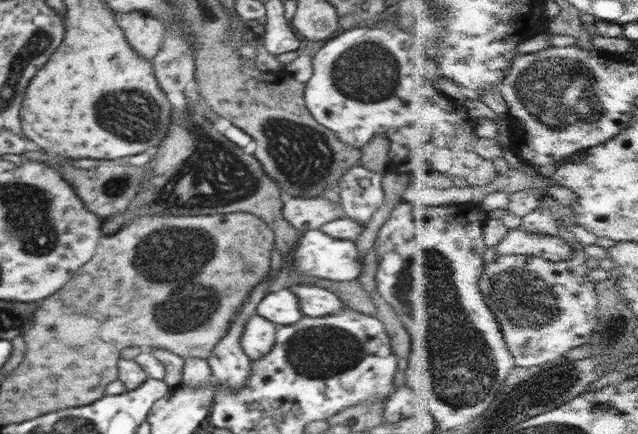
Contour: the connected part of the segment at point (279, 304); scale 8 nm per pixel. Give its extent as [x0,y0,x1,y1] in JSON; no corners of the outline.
[256,288,304,326]

